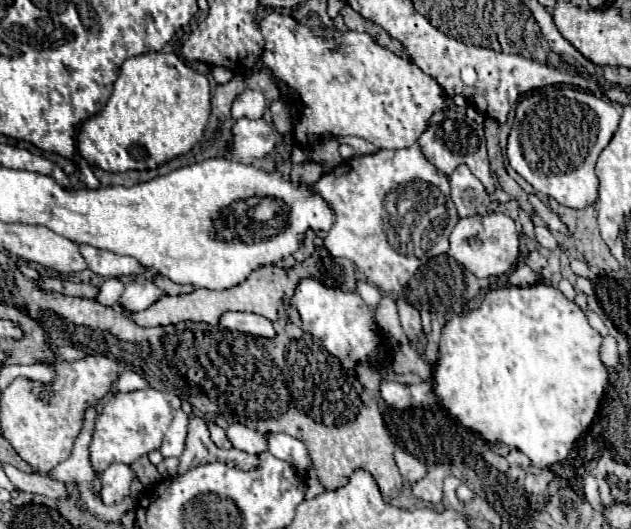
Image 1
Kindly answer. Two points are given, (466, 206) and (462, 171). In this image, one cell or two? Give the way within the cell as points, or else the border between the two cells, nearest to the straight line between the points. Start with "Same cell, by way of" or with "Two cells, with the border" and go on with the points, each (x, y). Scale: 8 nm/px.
Same cell, by way of (479, 190)

